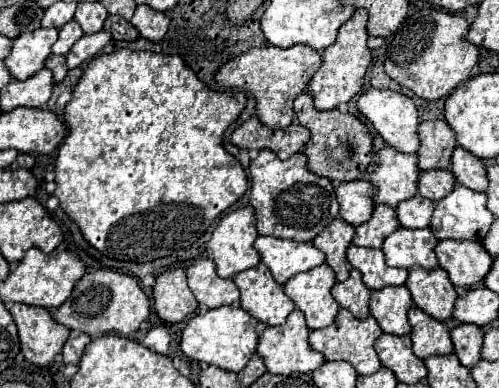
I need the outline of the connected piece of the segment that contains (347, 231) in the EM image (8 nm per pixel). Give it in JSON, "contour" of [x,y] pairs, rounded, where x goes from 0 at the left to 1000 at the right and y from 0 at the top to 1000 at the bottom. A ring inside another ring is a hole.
{"contour":[[[671,562],[647,598],[639,598],[635,613],[627,613],[627,634],[639,639],[655,665],[651,675],[667,691],[671,722],[691,727],[699,711],[699,686],[691,665],[691,644],[703,629],[703,613],[711,603],[711,588],[695,577],[683,562]]]}

